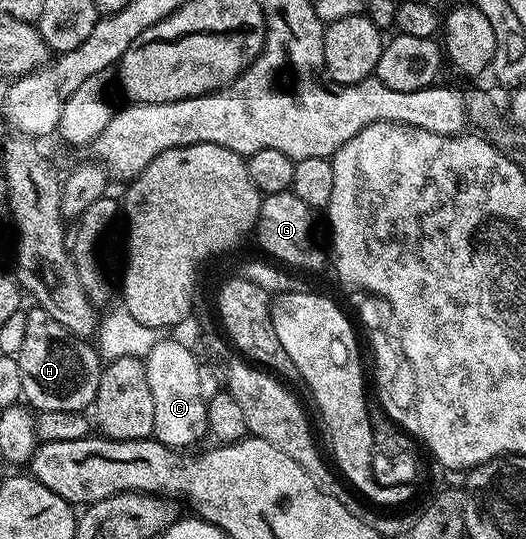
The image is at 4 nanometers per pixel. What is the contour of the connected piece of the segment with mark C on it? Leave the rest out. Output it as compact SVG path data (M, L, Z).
M159 338L144 359L148 387L151 388L152 403L155 404L153 438L173 449L185 449L208 433L207 400L202 393L200 363L183 341Z

